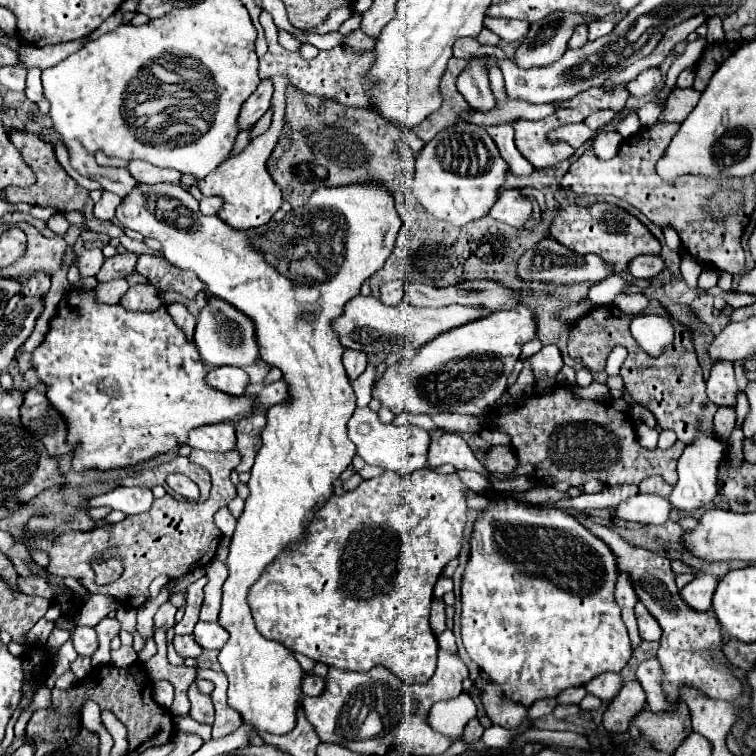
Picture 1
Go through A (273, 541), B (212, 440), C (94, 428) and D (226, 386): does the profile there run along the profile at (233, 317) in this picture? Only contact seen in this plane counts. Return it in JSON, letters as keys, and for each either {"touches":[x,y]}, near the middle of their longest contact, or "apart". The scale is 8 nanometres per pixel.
{"A":{"touches":[243,315]},"B":"apart","C":{"touches":[200,355]},"D":{"touches":[229,365]}}

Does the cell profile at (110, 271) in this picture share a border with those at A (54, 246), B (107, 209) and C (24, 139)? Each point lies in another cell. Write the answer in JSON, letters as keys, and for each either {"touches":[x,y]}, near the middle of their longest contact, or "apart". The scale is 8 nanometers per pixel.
{"A":"apart","B":"apart","C":{"touches":[133,252]}}

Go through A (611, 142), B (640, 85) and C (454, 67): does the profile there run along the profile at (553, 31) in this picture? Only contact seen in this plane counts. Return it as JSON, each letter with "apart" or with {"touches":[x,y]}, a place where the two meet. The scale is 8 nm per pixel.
{"A":"apart","B":"apart","C":"apart"}

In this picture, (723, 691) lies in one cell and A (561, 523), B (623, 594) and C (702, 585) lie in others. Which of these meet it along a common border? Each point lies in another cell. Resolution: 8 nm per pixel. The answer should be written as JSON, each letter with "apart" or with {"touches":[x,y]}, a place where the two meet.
{"A":{"touches":[595,537]},"B":{"touches":[631,584]},"C":{"touches":[690,605]}}

